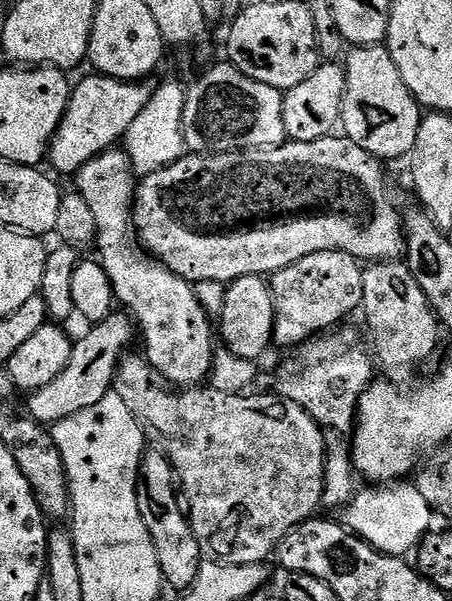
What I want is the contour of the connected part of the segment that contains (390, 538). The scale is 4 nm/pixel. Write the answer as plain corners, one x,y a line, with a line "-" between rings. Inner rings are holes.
406,479
366,488
370,489
357,492
341,510
341,524
367,541
376,551
387,553
390,557
405,558
413,554
421,545
423,537
431,532
430,520
436,517
424,495
420,495
418,488

